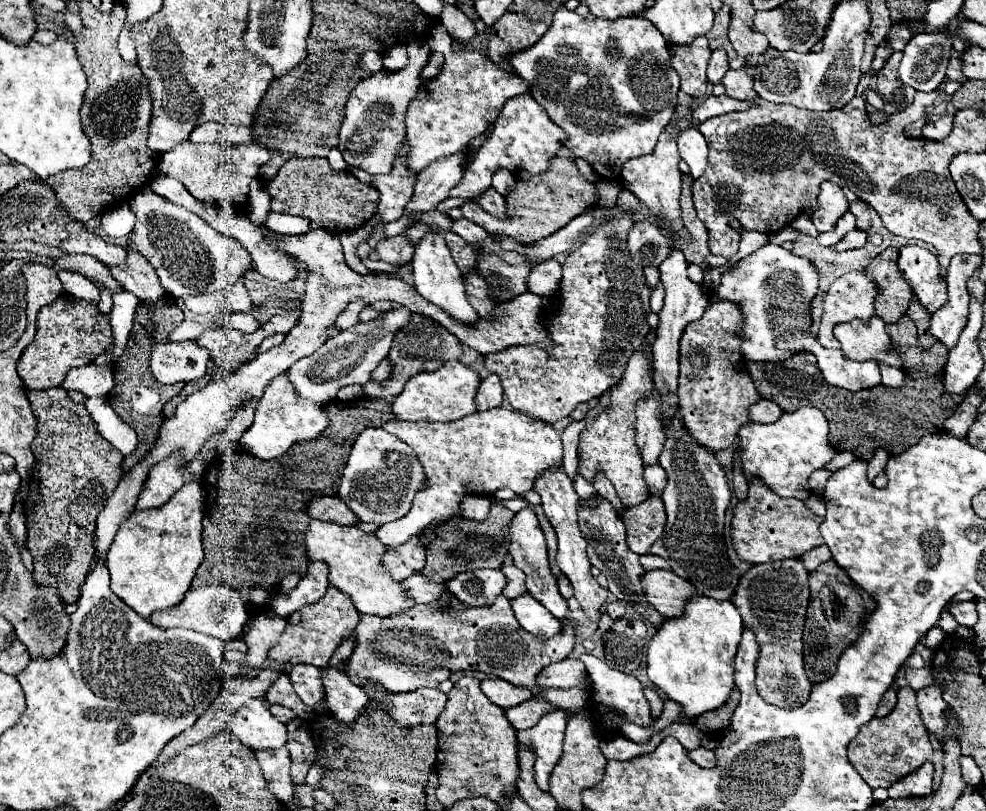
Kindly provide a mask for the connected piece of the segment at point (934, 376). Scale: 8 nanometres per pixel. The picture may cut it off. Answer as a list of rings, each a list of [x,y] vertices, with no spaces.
[[[903,315],[899,323],[889,323],[885,329],[893,343],[899,345],[899,355],[905,361],[905,381],[899,389],[877,385],[867,391],[847,391],[833,387],[823,379],[815,357],[807,351],[795,353],[783,363],[747,363],[747,371],[753,377],[759,395],[775,401],[783,411],[791,413],[805,405],[821,409],[829,421],[829,441],[835,451],[849,451],[863,461],[869,461],[877,447],[883,447],[889,455],[899,455],[913,443],[919,443],[927,431],[941,433],[945,419],[955,411],[963,395],[951,397],[943,391],[947,347],[941,341],[937,341],[931,351],[923,351],[917,341],[915,323],[907,315]]]

